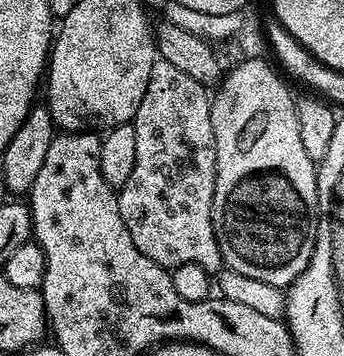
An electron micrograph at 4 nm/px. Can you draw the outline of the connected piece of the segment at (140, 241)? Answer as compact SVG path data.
M157 60L150 72L150 84L146 84L146 96L142 96L142 104L138 104L138 112L130 123L134 128L136 155L134 156L134 172L130 172L130 180L126 180L126 184L119 187L118 190L120 215L126 224L126 232L130 232L130 240L134 240L138 252L142 252L142 256L150 256L150 260L154 260L159 266L165 268L175 268L182 264L198 264L209 272L216 272L222 266L218 240L212 223L212 201L214 200L214 184L216 183L216 145L214 144L214 128L210 124L211 111L210 94L206 87L198 84L198 80L186 76L186 72L174 68L174 64L166 64Z

